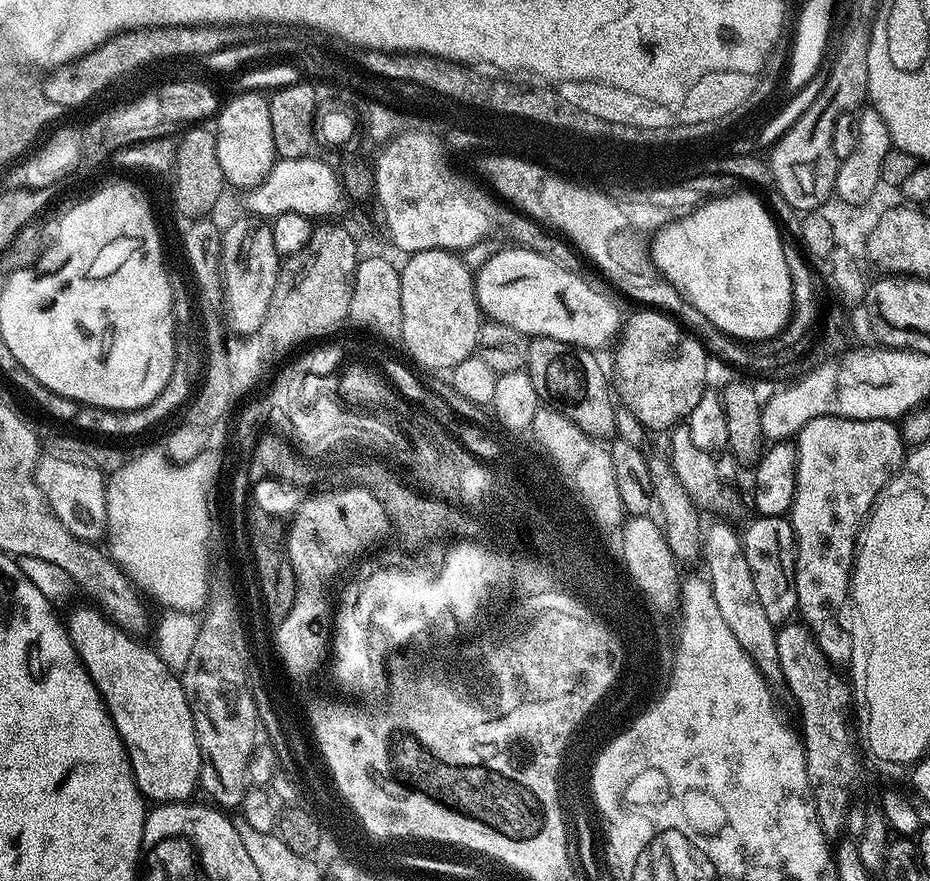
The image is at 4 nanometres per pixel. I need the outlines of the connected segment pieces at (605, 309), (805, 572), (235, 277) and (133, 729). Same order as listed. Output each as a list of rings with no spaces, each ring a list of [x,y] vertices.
[[[511,246],[496,252],[484,265],[480,272],[475,273],[476,301],[480,303],[481,313],[485,317],[498,320],[508,326],[514,326],[523,336],[535,338],[545,336],[546,338],[558,338],[558,342],[573,344],[579,348],[589,350],[601,350],[608,343],[615,341],[622,332],[622,315],[620,308],[612,304],[608,296],[603,296],[592,284],[587,284],[580,277],[579,271],[571,272],[566,266],[558,266],[558,262],[550,262],[537,252],[531,252],[528,248]]]
[[[823,416],[806,422],[794,443],[796,493],[790,519],[796,531],[798,616],[811,629],[828,660],[848,666],[854,642],[851,631],[840,628],[840,611],[845,611],[850,600],[858,537],[880,492],[904,466],[906,441],[891,420]]]
[[[244,214],[241,220],[223,229],[220,260],[220,275],[223,277],[222,316],[227,327],[237,332],[237,337],[250,336],[261,326],[281,263],[278,250],[274,250],[274,234],[267,219]]]
[[[96,606],[76,608],[66,616],[68,637],[88,671],[88,677],[100,691],[104,705],[128,752],[128,761],[140,795],[152,802],[184,802],[200,782],[200,747],[194,730],[194,718],[184,693],[183,679],[167,668],[155,647],[146,645],[133,633],[120,627]]]

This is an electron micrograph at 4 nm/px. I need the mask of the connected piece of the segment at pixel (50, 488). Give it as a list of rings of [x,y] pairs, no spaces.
[[[45,455],[37,465],[36,481],[54,514],[80,540],[100,542],[108,532],[108,485],[103,471],[87,462],[74,463]]]

